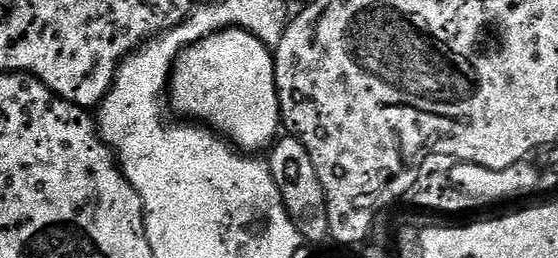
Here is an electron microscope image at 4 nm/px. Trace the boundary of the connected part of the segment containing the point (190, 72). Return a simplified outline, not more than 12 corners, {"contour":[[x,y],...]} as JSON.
{"contour":[[216,30],[174,60],[168,109],[242,151],[282,129],[274,51]]}

